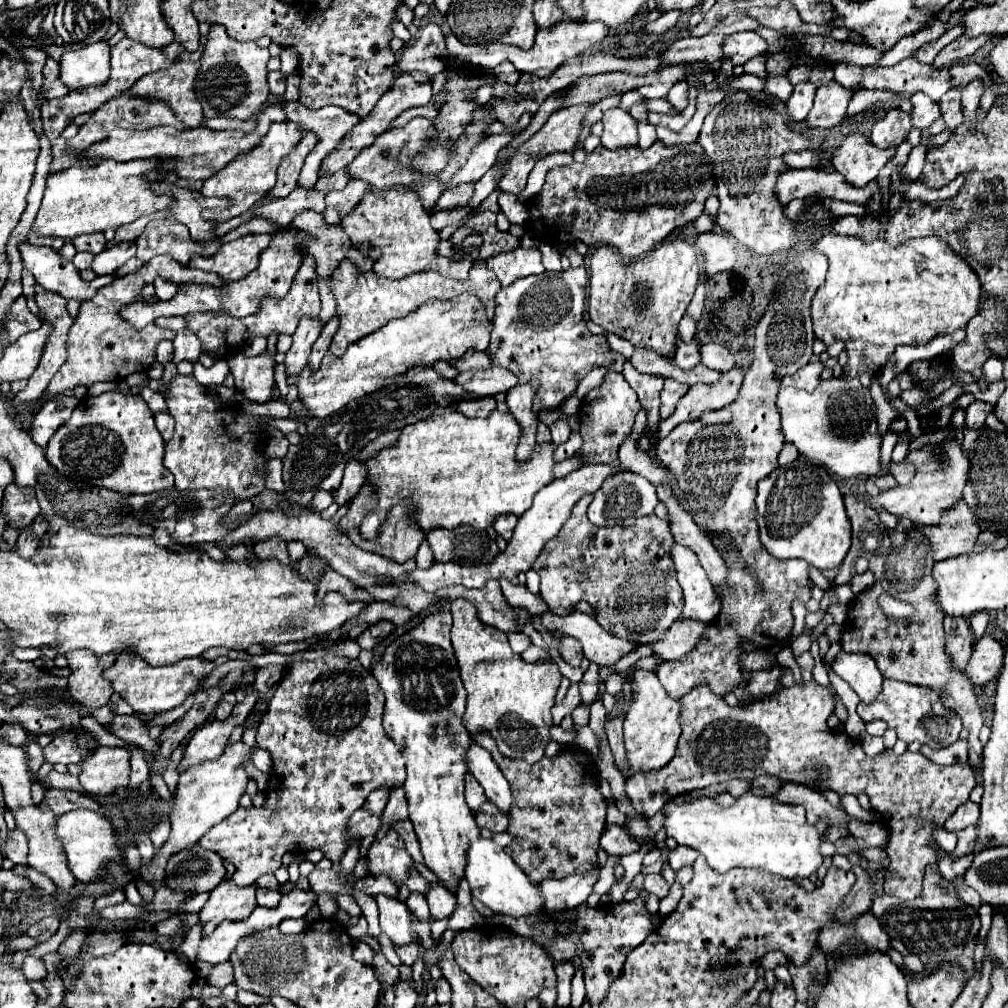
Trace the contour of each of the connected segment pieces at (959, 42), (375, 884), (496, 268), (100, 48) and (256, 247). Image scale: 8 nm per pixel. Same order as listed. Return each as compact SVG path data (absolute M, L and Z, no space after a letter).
M961 35L959 39L955 39L953 43L949 43L947 47L943 47L941 49L941 53L935 57L935 61L933 61L933 67L937 69L937 67L945 67L945 65L951 65L951 63L955 63L955 61L961 61L961 59L965 59L965 57L971 57L979 47L983 47L987 41L989 41L991 37L987 37L987 35L981 35L981 37L977 37L977 39L967 39L965 35Z
M365 877L365 879L359 879L355 883L355 891L365 891L367 895L377 895L377 893L385 893L389 897L399 897L399 889L397 885L393 885L393 881L389 881L389 877Z
M517 247L509 253L497 253L487 259L489 269L499 277L501 285L511 285L513 281L529 275L539 275L545 271L541 263L541 253L537 247L523 249Z
M95 43L63 53L61 79L69 89L103 85L109 79L109 45Z
M245 235L223 245L213 257L191 257L189 265L219 273L225 281L239 281L257 269L259 253L269 245L271 235Z

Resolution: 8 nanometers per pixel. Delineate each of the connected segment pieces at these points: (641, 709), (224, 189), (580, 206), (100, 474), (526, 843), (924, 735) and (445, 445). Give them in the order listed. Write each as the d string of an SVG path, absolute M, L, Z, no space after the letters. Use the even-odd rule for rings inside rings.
M637 671L633 675L633 689L635 689L635 701L629 709L629 715L625 717L625 727L623 727L627 761L629 761L629 765L621 771L625 779L633 777L639 771L647 773L667 765L675 757L677 739L681 735L679 701L667 697L663 685L659 683L653 671Z
M273 123L269 133L265 137L261 137L261 143L253 151L237 157L233 163L229 163L215 177L205 179L199 193L205 197L225 197L229 201L229 205L225 209L221 209L220 212L219 208L203 208L202 217L219 225L219 223L229 221L229 219L249 211L265 193L269 193L273 189L277 180L277 167L279 167L281 159L301 141L303 133L305 133L303 129L277 129L277 123Z
M655 141L649 149L621 147L613 151L599 145L595 151L587 153L583 163L571 163L547 171L543 189L527 205L529 219L525 229L541 243L563 247L581 241L587 247L615 247L623 257L637 259L665 241L675 229L693 223L703 213L705 201L713 191L713 171L699 143L665 147L661 141Z
M119 391L83 397L45 449L47 461L61 475L125 495L173 489L173 475L163 465L163 453L165 441L143 397L137 393L123 395Z
M489 733L473 735L473 739L483 745L499 765L501 773L509 781L513 789L513 809L509 809L511 821L509 821L509 835L515 837L513 843L505 847L505 851L513 857L513 861L525 871L525 875L533 883L541 883L543 879L563 879L567 875L573 875L579 865L597 865L597 849L599 849L599 837L605 829L605 803L601 801L601 793L597 789L597 773L593 769L593 763L589 755L585 755L579 749L565 749L557 757L547 759L543 757L539 763L529 765L521 759L507 759L497 751L497 745L493 739L489 739Z
M885 679L881 695L871 705L859 703L857 713L861 715L865 723L875 721L875 719L885 721L889 729L895 729L897 737L905 741L907 745L913 741L919 741L921 745L929 745L931 749L943 749L943 747L953 745L959 739L959 731L963 729L961 719L955 713L949 713L945 705L941 705L941 697L937 697L933 689L909 685L909 683L895 681L895 679Z
M437 407L431 417L415 421L411 425L405 425L399 439L383 447L375 457L367 459L363 465L367 469L365 483L369 483L379 499L377 507L373 513L365 515L365 521L359 525L359 533L363 539L373 539L379 533L379 527L387 519L389 511L399 503L409 499L409 507L415 507L417 517L411 515L411 519L419 525L419 529L429 531L435 527L445 527L445 529L455 529L459 525L471 525L475 529L487 529L493 525L495 517L513 513L513 515L523 515L535 493L549 485L553 481L553 443L547 445L537 445L535 453L529 463L519 463L515 459L515 445L521 437L523 429L521 425L509 415L509 413L499 413L493 411L487 419L481 417L465 417L463 413L451 409L451 407Z

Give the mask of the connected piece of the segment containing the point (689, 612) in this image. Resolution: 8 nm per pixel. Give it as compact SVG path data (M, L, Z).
M673 545L673 561L685 595L683 615L687 619L711 623L721 611L721 599L717 597L713 585L709 585L697 555L683 545Z

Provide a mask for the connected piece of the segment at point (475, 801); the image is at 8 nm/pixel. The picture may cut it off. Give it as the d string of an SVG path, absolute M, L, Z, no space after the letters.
M467 773L465 775L465 801L467 801L467 805L471 809L477 809L481 803L485 803L485 799L487 797L485 797L481 785L477 783L477 779L471 773Z

